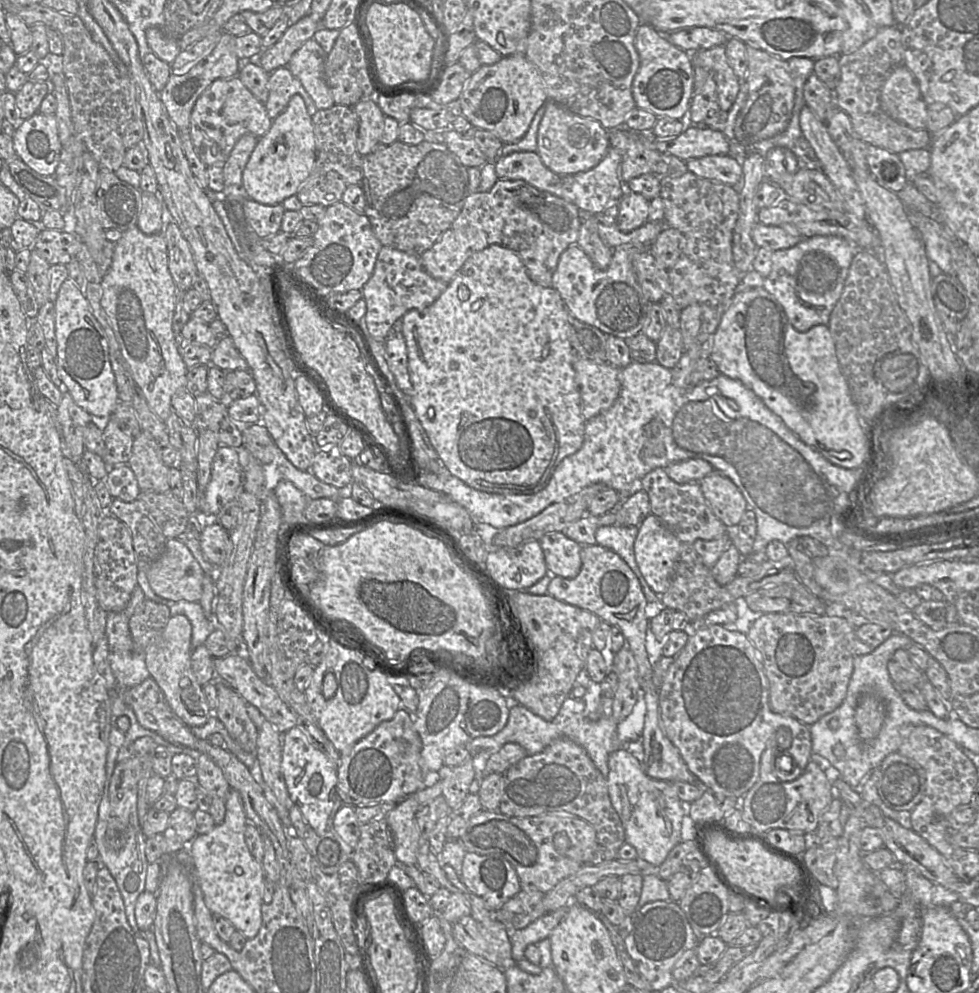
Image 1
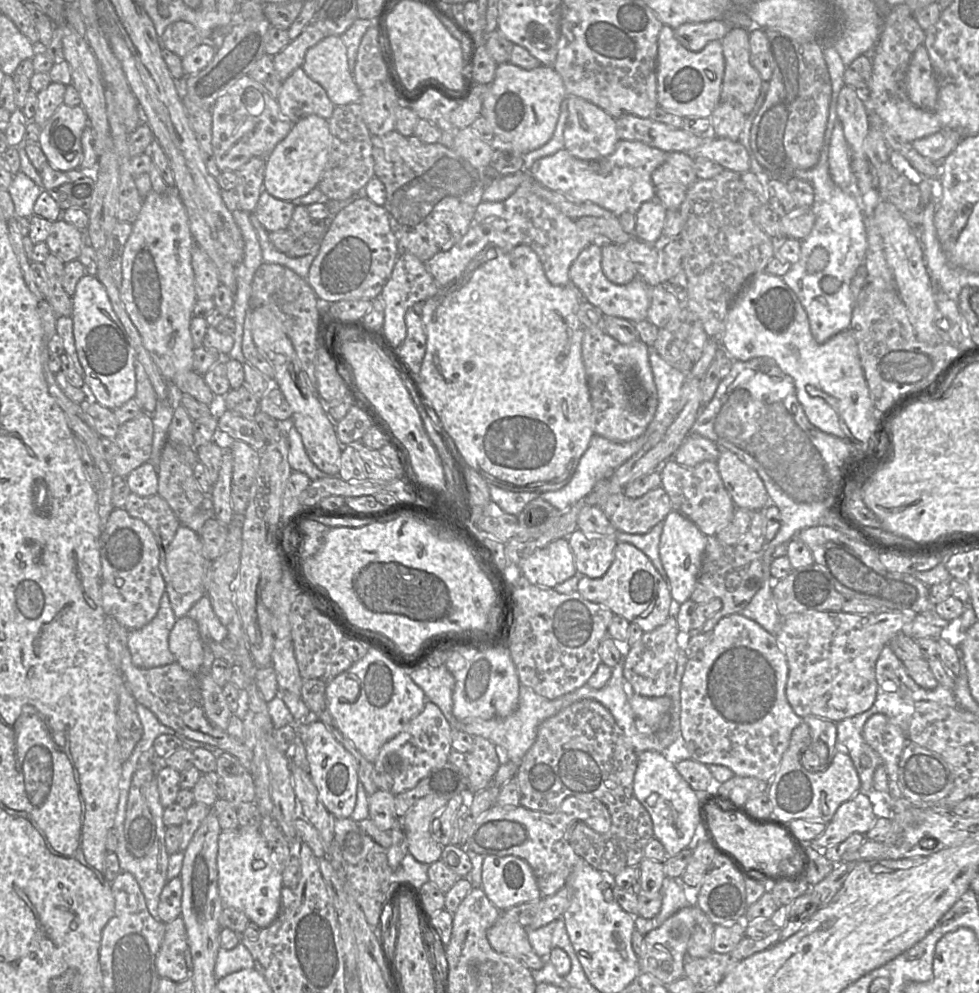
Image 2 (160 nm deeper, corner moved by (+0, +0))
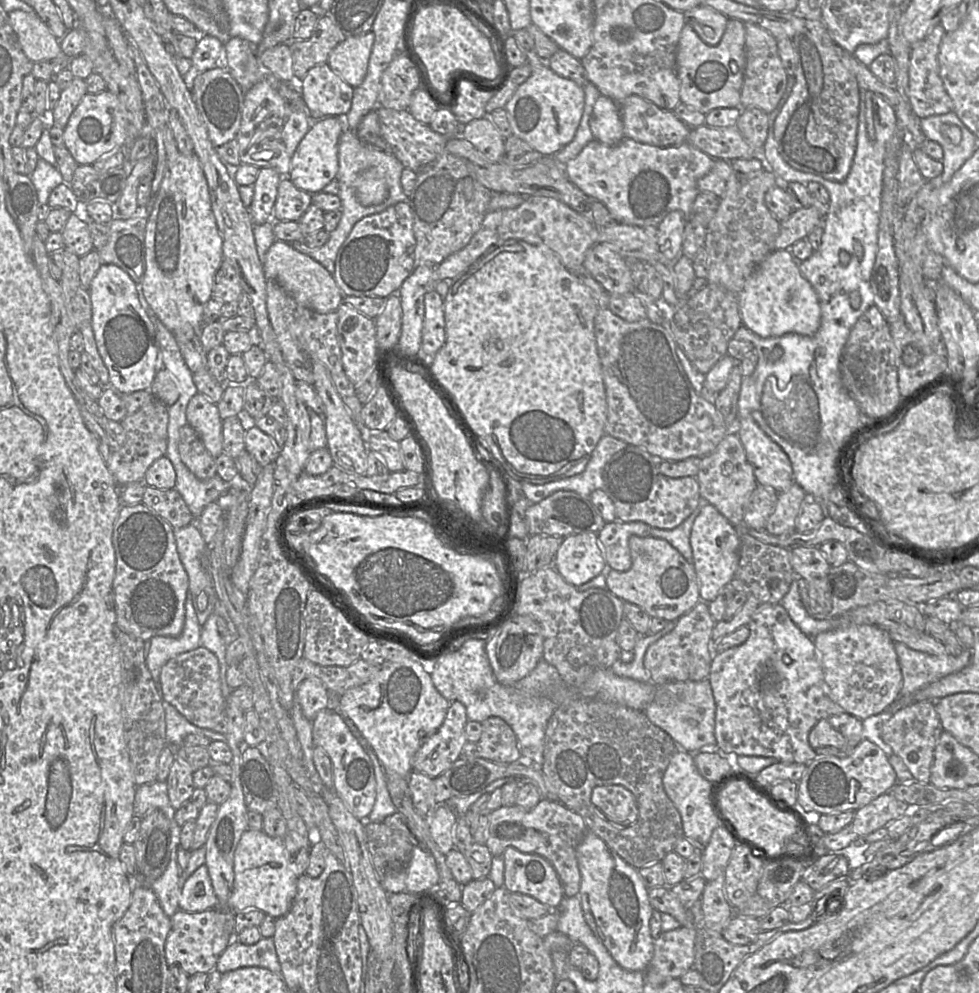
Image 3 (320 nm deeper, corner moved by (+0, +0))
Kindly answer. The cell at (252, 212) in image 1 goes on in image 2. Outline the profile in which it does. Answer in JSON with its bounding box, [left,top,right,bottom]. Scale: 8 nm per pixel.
[252,190,296,233]

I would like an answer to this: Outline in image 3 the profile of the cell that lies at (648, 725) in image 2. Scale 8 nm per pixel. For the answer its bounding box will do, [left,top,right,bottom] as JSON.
[643,678,715,755]

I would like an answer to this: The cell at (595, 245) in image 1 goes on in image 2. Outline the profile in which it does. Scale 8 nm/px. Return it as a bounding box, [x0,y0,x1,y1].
[601,242,637,285]

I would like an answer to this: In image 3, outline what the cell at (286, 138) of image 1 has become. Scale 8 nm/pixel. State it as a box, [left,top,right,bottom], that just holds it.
[286,117,344,194]

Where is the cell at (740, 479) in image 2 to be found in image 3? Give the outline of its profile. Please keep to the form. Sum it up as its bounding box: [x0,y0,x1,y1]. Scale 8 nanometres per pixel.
[737,418,794,493]

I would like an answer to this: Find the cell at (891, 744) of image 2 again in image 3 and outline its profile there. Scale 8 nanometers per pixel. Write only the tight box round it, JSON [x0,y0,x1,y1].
[881,700,943,783]

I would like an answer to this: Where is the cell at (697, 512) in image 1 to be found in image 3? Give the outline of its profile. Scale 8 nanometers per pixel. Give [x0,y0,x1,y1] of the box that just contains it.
[695,430,758,527]

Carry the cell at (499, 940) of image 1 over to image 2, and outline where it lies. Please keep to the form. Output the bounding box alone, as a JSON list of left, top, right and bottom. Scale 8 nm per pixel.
[486,915,550,970]

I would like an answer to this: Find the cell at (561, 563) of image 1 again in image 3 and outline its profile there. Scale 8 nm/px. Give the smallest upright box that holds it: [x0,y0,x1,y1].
[598,520,656,571]

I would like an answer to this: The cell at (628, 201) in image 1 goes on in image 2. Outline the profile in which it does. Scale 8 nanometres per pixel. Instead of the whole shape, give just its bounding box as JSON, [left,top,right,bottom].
[634,199,666,243]

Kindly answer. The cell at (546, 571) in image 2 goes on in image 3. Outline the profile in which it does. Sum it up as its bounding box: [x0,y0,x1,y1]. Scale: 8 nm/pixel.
[551,533,606,586]

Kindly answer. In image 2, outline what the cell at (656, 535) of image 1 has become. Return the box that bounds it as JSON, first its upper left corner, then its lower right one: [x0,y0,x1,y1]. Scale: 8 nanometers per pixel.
[659,511,707,604]

